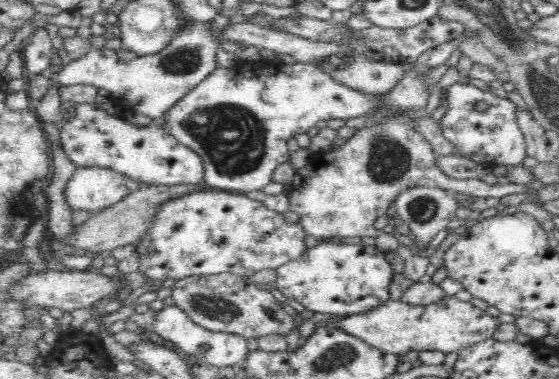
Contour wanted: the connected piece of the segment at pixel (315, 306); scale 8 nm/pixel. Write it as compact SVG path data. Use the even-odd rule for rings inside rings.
M325 240L313 248L305 250L304 254L296 260L283 264L276 269L277 289L288 298L297 300L305 306L307 313L323 316L350 316L354 313L365 313L374 310L380 304L390 299L390 281L394 276L392 266L386 260L385 252L376 245L366 245L358 240L332 243Z

